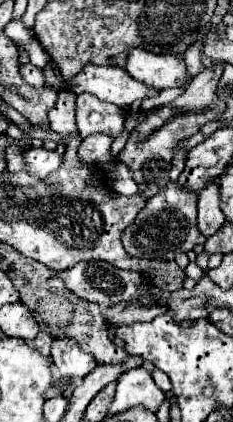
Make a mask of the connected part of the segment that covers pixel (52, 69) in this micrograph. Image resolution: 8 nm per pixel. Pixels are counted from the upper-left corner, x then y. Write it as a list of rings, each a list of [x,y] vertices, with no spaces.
[[[48,62],[42,70],[42,76],[44,76],[44,86],[50,86],[50,88],[56,88],[56,90],[72,90],[74,94],[82,94],[82,92],[88,92],[88,94],[94,94],[98,100],[104,100],[104,102],[112,102],[120,108],[126,108],[134,102],[140,102],[144,98],[152,98],[158,94],[158,90],[154,88],[148,88],[146,84],[140,84],[136,80],[132,80],[124,68],[112,68],[112,66],[96,66],[96,64],[88,64],[82,68],[80,74],[74,76],[74,80],[64,80],[62,74],[58,72],[58,68]]]

